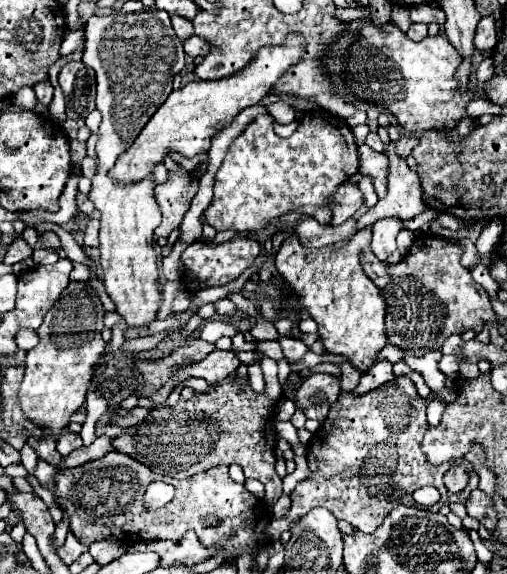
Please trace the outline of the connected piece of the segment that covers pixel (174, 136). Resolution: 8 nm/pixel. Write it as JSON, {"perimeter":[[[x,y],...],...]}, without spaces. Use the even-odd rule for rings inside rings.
{"perimeter":[[[286,33],[282,45],[264,45],[256,51],[256,57],[240,71],[214,79],[214,81],[190,81],[178,91],[172,91],[168,99],[158,107],[154,117],[140,131],[132,149],[120,155],[112,169],[112,177],[116,181],[136,181],[138,177],[148,175],[156,163],[168,151],[178,151],[184,157],[194,157],[198,153],[206,153],[210,149],[212,135],[222,129],[222,125],[230,123],[242,109],[260,103],[266,95],[272,93],[278,79],[296,65],[306,51],[304,37],[300,33]]]}

